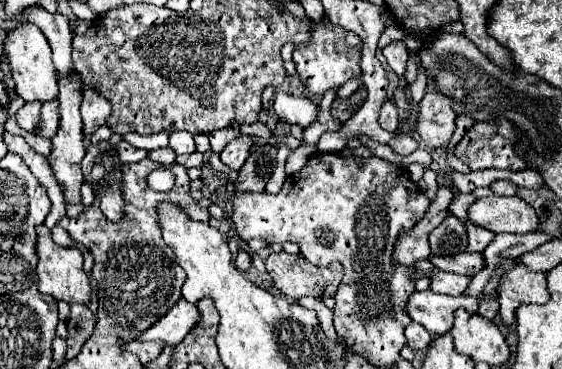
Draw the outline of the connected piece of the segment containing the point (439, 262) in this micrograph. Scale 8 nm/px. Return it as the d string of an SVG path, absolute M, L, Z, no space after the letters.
M461 252L457 256L429 256L427 258L437 270L457 272L465 276L473 276L483 268L483 256L473 252Z

